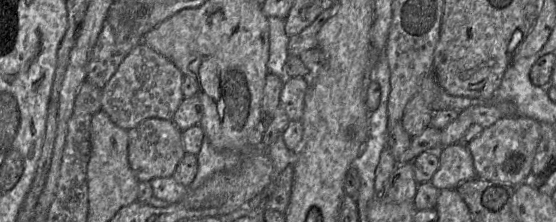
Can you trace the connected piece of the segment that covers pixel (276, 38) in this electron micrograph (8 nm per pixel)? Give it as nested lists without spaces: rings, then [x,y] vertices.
[[[269,17],[269,58],[268,73],[286,79],[285,64],[289,57],[287,45],[289,37],[285,32],[285,20],[278,17]]]

